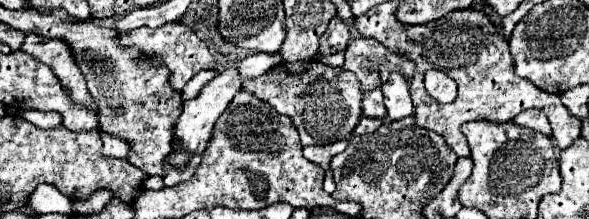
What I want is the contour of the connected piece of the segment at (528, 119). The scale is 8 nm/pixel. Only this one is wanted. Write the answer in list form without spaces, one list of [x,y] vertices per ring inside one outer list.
[[[526,109],[522,111],[518,117],[514,117],[514,123],[516,125],[524,125],[524,127],[530,127],[538,133],[544,133],[550,137],[550,123],[544,115],[544,111],[538,111],[538,109]]]

